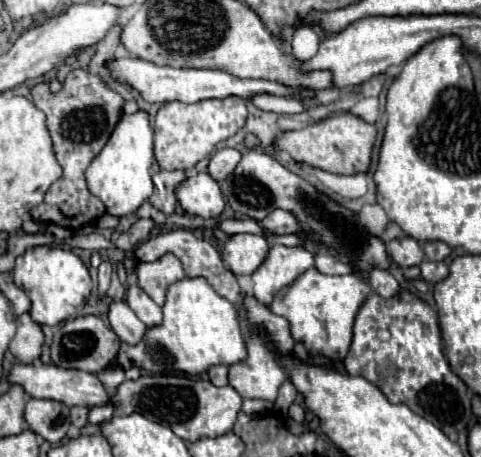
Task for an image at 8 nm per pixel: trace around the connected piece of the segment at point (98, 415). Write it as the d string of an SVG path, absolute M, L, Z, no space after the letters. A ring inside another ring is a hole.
M98 406L98 408L92 408L92 410L90 410L88 422L90 422L90 424L102 424L102 422L110 420L112 414L114 414L114 406Z

